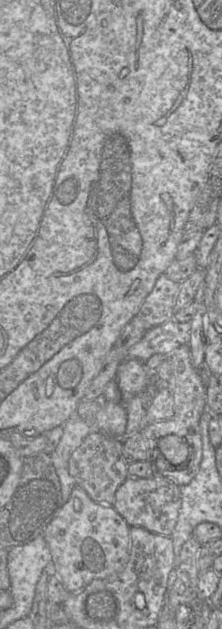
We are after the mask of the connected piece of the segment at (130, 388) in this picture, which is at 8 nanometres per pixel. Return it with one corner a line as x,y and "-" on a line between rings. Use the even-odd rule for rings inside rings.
126,358
118,366
114,382
122,398
132,398
146,390
151,384
151,377
144,362

